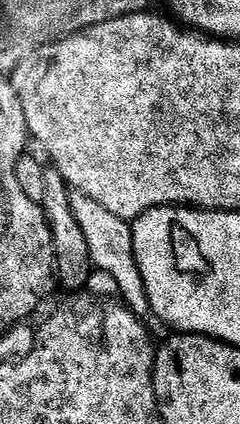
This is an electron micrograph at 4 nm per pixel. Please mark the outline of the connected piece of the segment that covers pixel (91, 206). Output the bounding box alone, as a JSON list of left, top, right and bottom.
[72,197,149,312]

